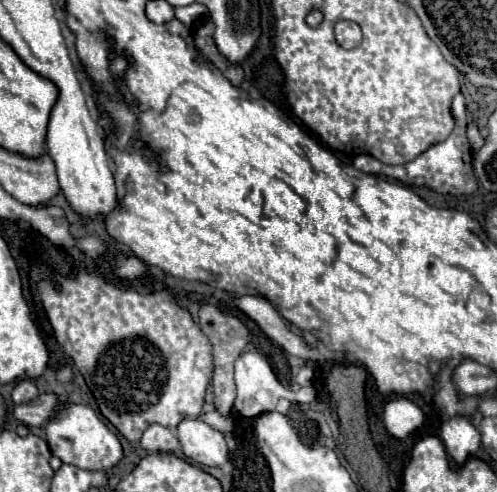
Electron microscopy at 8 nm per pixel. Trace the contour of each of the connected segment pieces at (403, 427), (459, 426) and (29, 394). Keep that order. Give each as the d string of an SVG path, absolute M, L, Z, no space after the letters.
M407 398L389 400L383 412L383 422L389 434L393 434L395 438L407 438L413 430L423 424L421 410Z
M453 416L447 422L443 422L439 438L445 444L447 454L457 464L463 464L465 460L469 460L479 450L479 444L481 444L479 432L467 416Z
M21 380L21 382L15 386L13 394L11 394L11 398L13 398L15 404L31 402L35 396L37 396L37 386L33 384L33 380Z

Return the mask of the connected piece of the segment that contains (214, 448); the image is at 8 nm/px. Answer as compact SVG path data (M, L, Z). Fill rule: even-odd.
M183 418L177 426L183 454L201 466L223 466L229 460L225 438L201 418Z

